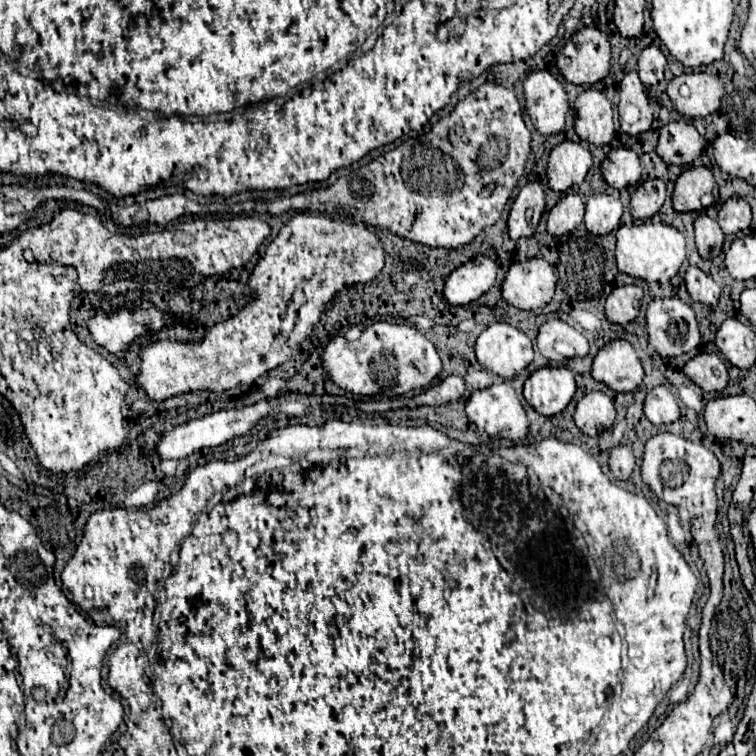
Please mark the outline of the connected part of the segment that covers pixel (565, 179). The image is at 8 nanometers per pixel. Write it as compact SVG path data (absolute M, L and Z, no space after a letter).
M565 140L557 144L547 158L547 184L553 192L565 192L583 182L593 158L587 148Z

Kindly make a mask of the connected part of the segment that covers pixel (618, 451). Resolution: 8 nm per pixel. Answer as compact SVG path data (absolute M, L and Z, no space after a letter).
M617 446L609 452L609 470L617 480L627 480L635 468L635 456L629 448Z

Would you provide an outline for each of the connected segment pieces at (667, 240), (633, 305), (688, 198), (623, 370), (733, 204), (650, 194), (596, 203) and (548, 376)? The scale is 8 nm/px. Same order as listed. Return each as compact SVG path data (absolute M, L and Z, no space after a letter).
M623 224L617 230L617 248L615 248L617 268L629 276L641 278L645 282L669 282L681 268L685 260L685 238L683 234L665 224Z
M617 286L605 300L605 316L613 324L633 322L639 314L643 290L639 286Z
M705 166L689 168L675 182L673 208L677 212L703 210L703 206L701 206L701 196L703 194L717 196L717 182L715 182L711 170L705 168Z
M613 340L593 358L591 376L615 392L631 392L641 384L645 372L635 348L627 340Z
M731 196L719 210L719 224L725 234L745 232L751 226L751 208L741 196Z
M645 180L631 194L631 216L637 220L647 220L659 212L665 202L665 184L663 180Z
M609 194L589 196L585 204L585 218L583 224L591 234L609 234L621 222L623 206L617 198Z
M565 366L559 368L539 368L535 370L523 386L523 396L529 406L533 406L543 416L559 414L573 398L577 386L573 372Z

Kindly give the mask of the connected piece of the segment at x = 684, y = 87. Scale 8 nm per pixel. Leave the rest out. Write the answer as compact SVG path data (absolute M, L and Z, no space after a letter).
M685 72L669 82L667 94L681 116L703 118L719 110L725 90L713 74Z

